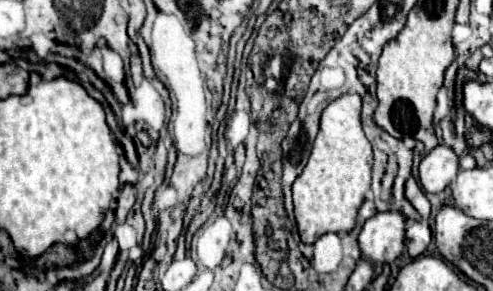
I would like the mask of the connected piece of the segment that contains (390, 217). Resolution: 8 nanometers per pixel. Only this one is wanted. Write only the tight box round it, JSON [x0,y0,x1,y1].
[358,211,406,265]

